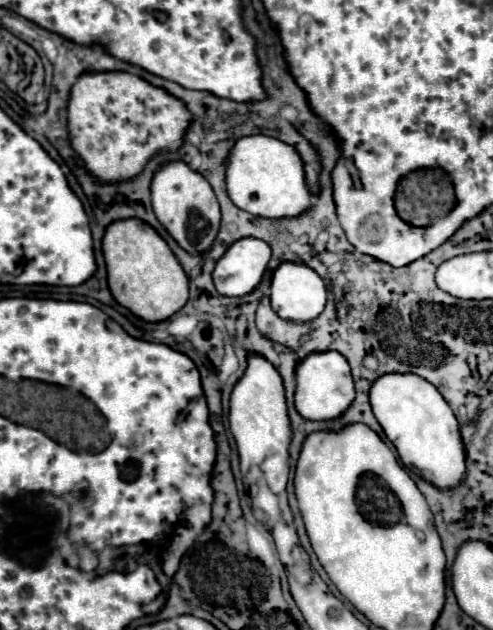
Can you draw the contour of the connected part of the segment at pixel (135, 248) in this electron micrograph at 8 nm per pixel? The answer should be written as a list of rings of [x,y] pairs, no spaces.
[[[126,218],[112,222],[102,238],[108,286],[116,302],[146,322],[160,322],[178,312],[188,300],[188,278],[164,238],[146,222]]]

